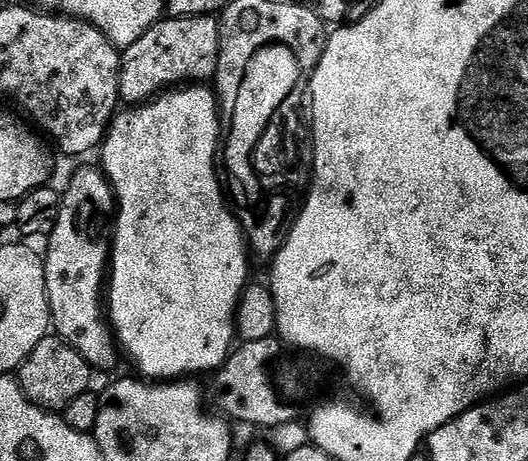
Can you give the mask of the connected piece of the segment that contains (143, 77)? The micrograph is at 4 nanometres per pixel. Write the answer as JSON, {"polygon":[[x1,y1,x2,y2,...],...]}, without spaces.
{"polygon":[[217,16,170,17,156,22,136,43,121,50,119,98,127,106,141,107,154,100,159,93,183,83,213,82,218,70]]}

